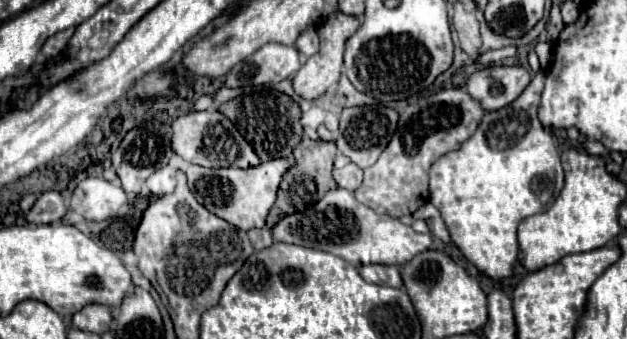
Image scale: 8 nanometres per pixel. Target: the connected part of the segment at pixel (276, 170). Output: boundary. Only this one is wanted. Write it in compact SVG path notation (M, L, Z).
M294 156L288 158L276 158L264 164L258 164L254 168L204 168L204 166L188 166L186 176L188 176L188 186L192 194L196 196L202 206L216 214L218 218L230 222L232 226L240 230L252 230L252 228L264 228L266 226L266 216L270 208L276 202L276 192L278 186L284 178L284 174L296 166Z

